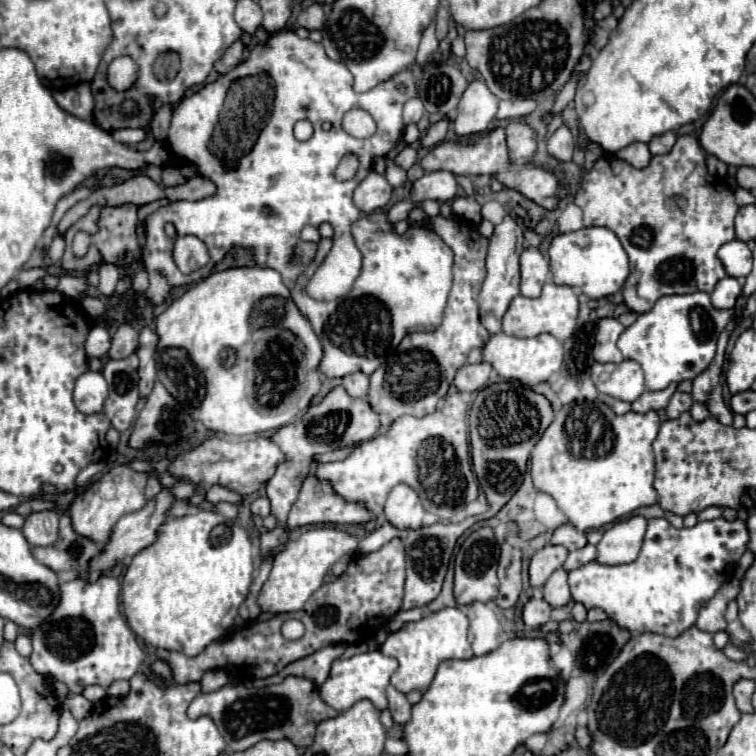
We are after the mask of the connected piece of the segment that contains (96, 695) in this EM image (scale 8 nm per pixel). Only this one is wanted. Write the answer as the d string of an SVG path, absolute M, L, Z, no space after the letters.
M93 685L93 686L88 686L84 689L82 695L91 701L93 704L96 704L102 699L105 699L107 697L107 691L103 687L99 685Z

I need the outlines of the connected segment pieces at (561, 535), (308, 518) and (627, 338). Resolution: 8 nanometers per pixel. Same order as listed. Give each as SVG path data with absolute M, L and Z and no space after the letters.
M566 523L554 531L550 543L552 545L564 545L568 551L574 551L574 549L580 549L586 545L586 535L582 531L578 531L574 525Z
M308 475L286 523L290 529L296 529L316 523L348 521L348 515L372 515L372 511L362 501L342 499L338 493L334 493L328 481L320 481L316 475Z
M704 291L688 295L664 295L654 307L624 329L618 339L618 349L624 359L634 359L642 365L646 389L660 391L670 383L692 381L700 375L716 355L716 341L720 331L734 319L732 309L716 309L710 295Z

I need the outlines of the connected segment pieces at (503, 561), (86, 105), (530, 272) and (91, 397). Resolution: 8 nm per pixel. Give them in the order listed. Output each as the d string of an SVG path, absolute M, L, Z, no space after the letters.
M502 543L502 555L498 565L498 579L500 579L500 593L494 599L498 607L508 609L514 607L518 595L522 591L522 549L512 547L510 543Z
M88 81L86 83L78 83L74 87L68 87L68 89L62 89L62 91L56 91L54 99L70 115L86 119L86 121L92 119L94 95L92 95L92 87L90 87Z
M528 247L520 255L520 271L520 293L526 297L538 297L548 279L548 259L536 247Z
M86 371L86 375L78 377L78 383L74 387L74 403L82 413L86 415L100 413L106 399L108 399L108 383L102 377L102 373Z

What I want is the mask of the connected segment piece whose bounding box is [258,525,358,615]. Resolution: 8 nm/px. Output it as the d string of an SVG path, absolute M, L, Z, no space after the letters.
M332 525L310 527L308 531L294 535L284 543L284 549L274 555L272 571L258 595L258 605L262 607L264 613L272 613L272 615L300 611L306 599L322 585L322 579L328 573L328 569L346 553L354 553L356 547L358 547L356 535L350 535Z

